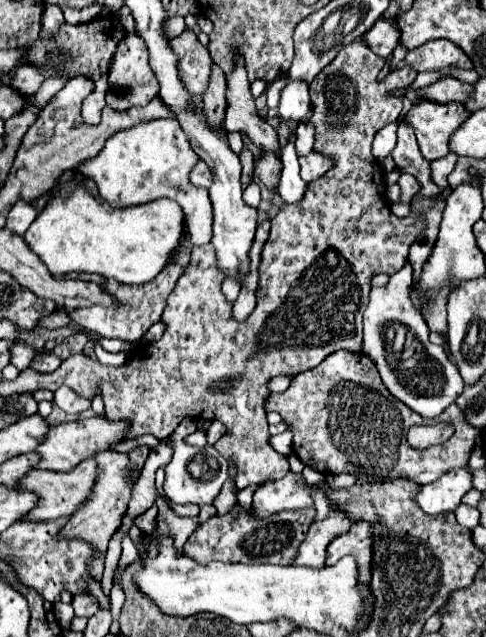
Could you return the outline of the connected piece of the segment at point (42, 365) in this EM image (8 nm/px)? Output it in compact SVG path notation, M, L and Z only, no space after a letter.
M41 353L37 355L37 359L33 359L31 369L37 369L41 373L51 373L61 365L61 357L57 357L55 353Z

